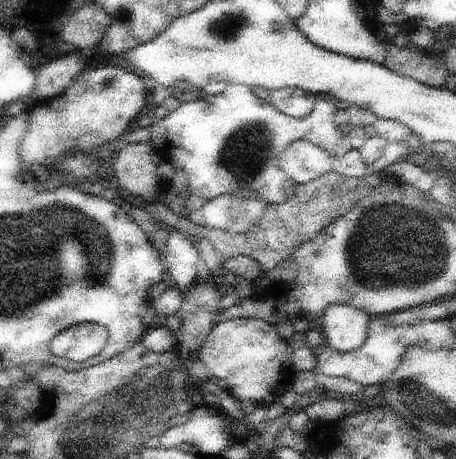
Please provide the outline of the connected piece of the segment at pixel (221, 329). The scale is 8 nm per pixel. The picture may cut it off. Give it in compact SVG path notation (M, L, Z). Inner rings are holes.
M234 318L218 323L195 358L204 363L212 379L224 380L227 391L236 400L249 400L257 408L270 407L282 398L295 382L297 372L289 342L280 336L274 325L258 318Z

